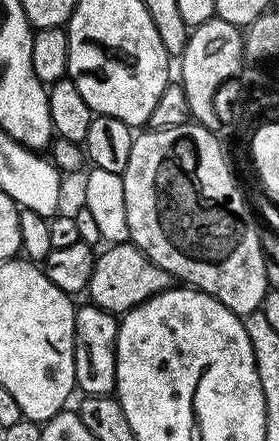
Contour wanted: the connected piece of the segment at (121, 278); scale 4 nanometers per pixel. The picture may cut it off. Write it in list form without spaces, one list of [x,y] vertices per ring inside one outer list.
[[[128,241],[113,243],[99,251],[93,265],[93,277],[89,277],[86,294],[91,295],[90,302],[94,306],[112,313],[126,313],[137,305],[149,301],[162,291],[170,291],[173,286],[173,276],[161,265],[151,260],[140,247]]]

